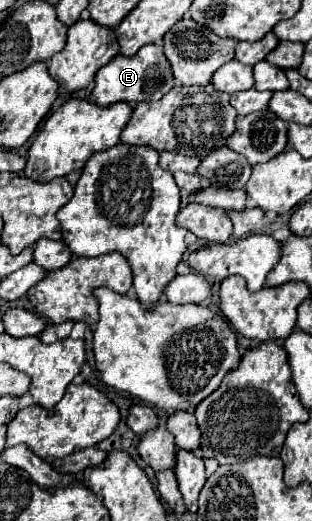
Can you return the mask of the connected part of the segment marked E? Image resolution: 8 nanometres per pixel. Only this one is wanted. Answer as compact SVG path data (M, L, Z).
M147 44L135 56L117 54L111 62L107 62L103 68L99 68L99 72L95 74L93 98L99 106L109 106L119 100L155 102L163 94L167 94L171 88L173 88L173 74L171 74L171 66L163 54L163 48L159 44Z

